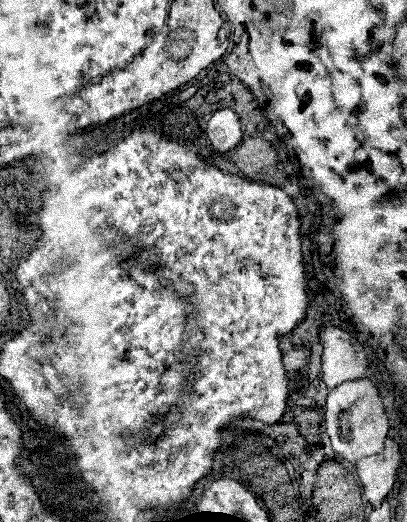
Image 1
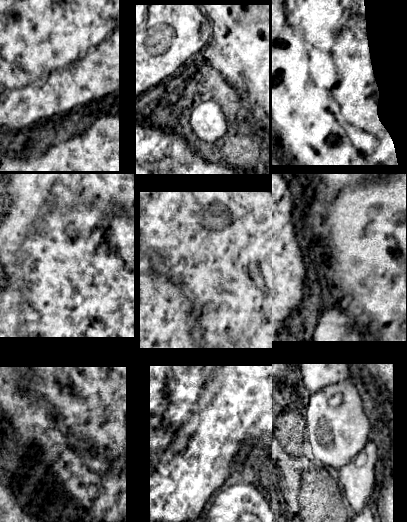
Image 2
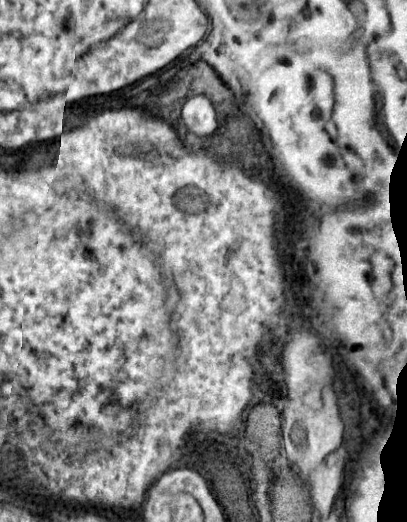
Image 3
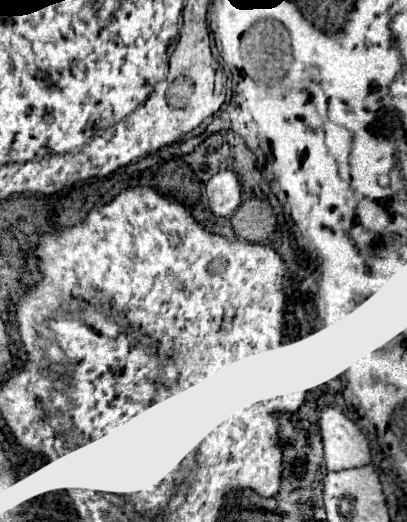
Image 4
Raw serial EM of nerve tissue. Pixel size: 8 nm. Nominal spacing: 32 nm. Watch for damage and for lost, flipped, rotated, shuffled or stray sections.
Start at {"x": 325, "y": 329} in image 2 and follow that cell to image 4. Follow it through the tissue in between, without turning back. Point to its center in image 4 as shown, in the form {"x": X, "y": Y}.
{"x": 347, "y": 447}

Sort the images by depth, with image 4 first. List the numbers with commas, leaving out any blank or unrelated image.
4, 1, 2, 3

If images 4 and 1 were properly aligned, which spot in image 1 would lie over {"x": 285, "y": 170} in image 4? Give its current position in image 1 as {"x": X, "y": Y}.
{"x": 288, "y": 111}

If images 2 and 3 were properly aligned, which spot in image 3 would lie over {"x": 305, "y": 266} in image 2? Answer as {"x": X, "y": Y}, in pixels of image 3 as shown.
{"x": 278, "y": 282}

